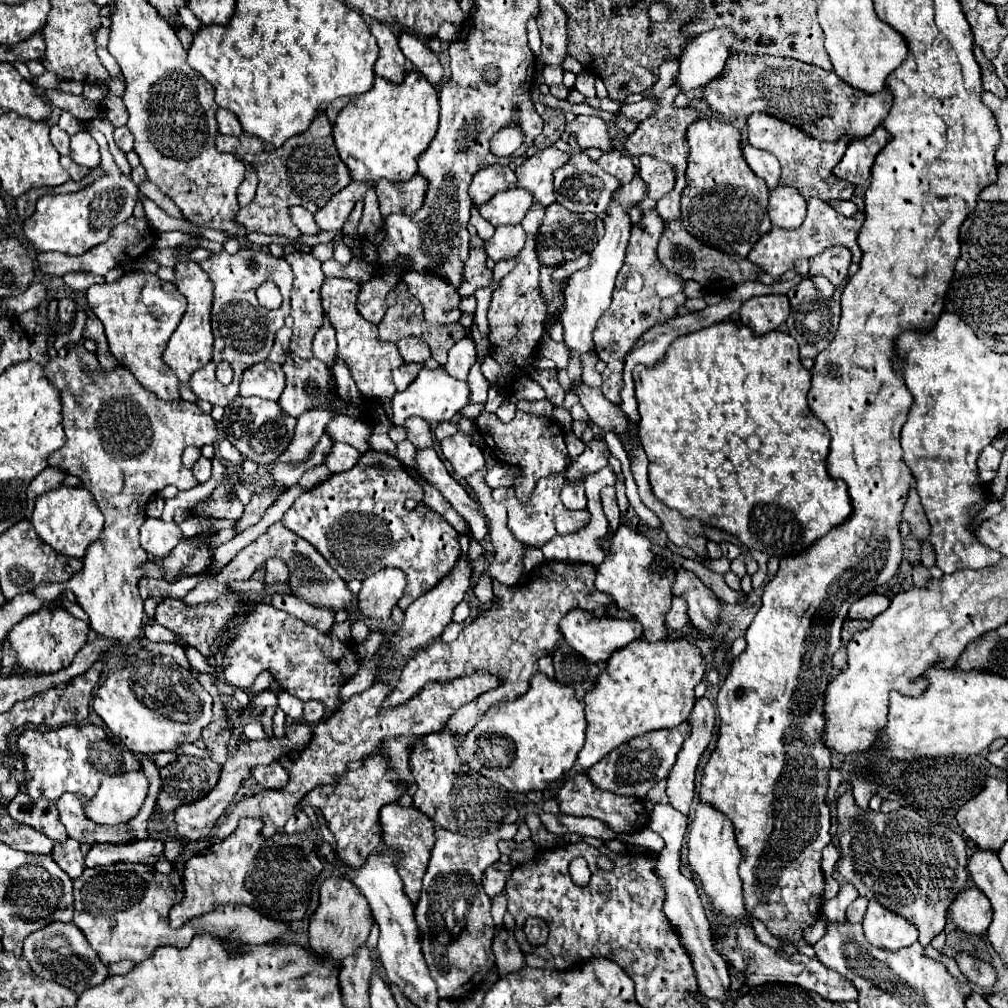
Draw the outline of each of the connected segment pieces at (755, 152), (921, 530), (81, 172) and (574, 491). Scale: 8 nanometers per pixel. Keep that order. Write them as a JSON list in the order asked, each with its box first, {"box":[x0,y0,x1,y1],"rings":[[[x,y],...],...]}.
[{"box":[743,145,781,189],"rings":[[[743,145],[743,155],[749,163],[749,167],[765,179],[767,187],[769,189],[775,189],[779,185],[779,175],[781,175],[781,167],[777,163],[777,157],[767,153],[767,151],[761,151],[761,149],[755,149],[755,147],[749,147],[749,145]]]},{"box":[903,483,929,541],"rings":[[[911,483],[911,489],[909,489],[909,495],[907,495],[907,503],[905,503],[905,509],[903,509],[903,521],[909,523],[911,527],[911,533],[915,537],[919,537],[919,541],[925,541],[929,537],[929,521],[925,517],[925,511],[921,507],[921,501],[919,501],[919,495],[917,495],[917,489],[915,489],[915,483]]]},{"box":[61,157,89,181],"rings":[[[61,157],[61,165],[69,171],[69,175],[71,175],[71,179],[73,181],[81,181],[83,177],[87,177],[87,173],[89,173],[89,167],[81,167],[81,165],[77,165],[71,157]]]},{"box":[561,483,587,511],"rings":[[[583,483],[565,485],[563,491],[561,491],[561,503],[563,503],[567,509],[571,509],[571,511],[585,509],[585,507],[587,507],[587,497],[585,497]]]}]

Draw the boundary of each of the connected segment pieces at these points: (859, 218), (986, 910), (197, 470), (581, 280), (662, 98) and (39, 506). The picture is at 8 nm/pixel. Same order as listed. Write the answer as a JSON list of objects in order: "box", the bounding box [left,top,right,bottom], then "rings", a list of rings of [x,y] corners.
[{"box":[747,199,865,277],"rings":[[[809,199],[809,207],[807,207],[807,217],[805,223],[799,229],[783,229],[783,227],[773,227],[771,233],[763,235],[753,251],[749,251],[747,259],[753,261],[753,265],[757,265],[759,269],[763,269],[765,273],[769,273],[771,277],[781,277],[783,273],[791,271],[795,265],[795,259],[801,257],[815,257],[819,253],[823,253],[827,247],[833,245],[843,245],[853,253],[853,261],[859,263],[861,261],[861,249],[857,245],[857,233],[861,229],[865,221],[865,215],[861,211],[857,211],[855,217],[845,217],[841,213],[837,213],[835,209],[831,209],[825,201],[821,199]]]},{"box":[949,887,993,935],"rings":[[[969,887],[955,897],[949,913],[957,929],[969,935],[983,935],[991,923],[993,911],[989,899],[977,887]]]},{"box":[193,457,211,483],"rings":[[[201,457],[201,459],[193,465],[193,473],[195,473],[195,477],[197,477],[199,483],[205,483],[205,481],[211,477],[211,461],[205,459],[205,457]]]},{"box":[557,175,647,391],"rings":[[[635,175],[635,179],[627,185],[621,185],[617,191],[613,191],[613,199],[607,207],[607,215],[603,219],[605,225],[605,235],[597,241],[595,249],[591,251],[591,259],[589,265],[581,271],[575,271],[569,277],[567,289],[565,289],[565,309],[563,315],[559,317],[559,321],[565,327],[565,343],[571,349],[571,361],[567,369],[557,371],[559,383],[565,391],[569,391],[569,385],[573,379],[581,379],[581,353],[589,353],[593,349],[593,329],[597,319],[603,315],[603,311],[611,305],[611,293],[615,287],[615,277],[623,265],[625,259],[625,249],[627,249],[627,241],[629,241],[629,231],[631,231],[631,221],[629,221],[629,209],[639,205],[643,199],[647,197],[647,185],[645,181]]]},{"box":[623,59,699,221],"rings":[[[671,59],[667,63],[661,65],[659,69],[659,79],[663,79],[663,83],[655,83],[649,91],[649,99],[657,103],[657,109],[653,115],[649,115],[645,121],[639,123],[637,131],[627,135],[623,139],[623,151],[631,157],[639,157],[639,155],[653,155],[655,159],[661,159],[669,165],[673,165],[675,169],[675,189],[671,193],[667,193],[663,199],[657,201],[657,213],[661,215],[663,221],[675,221],[679,219],[681,211],[679,211],[679,197],[681,197],[681,191],[685,187],[685,167],[687,167],[687,141],[685,141],[685,131],[691,124],[691,121],[696,121],[699,116],[693,107],[677,109],[673,99],[675,95],[679,93],[673,85],[671,85],[671,79],[675,75],[673,69],[677,69],[677,59]]]},{"box":[31,487,103,559],"rings":[[[57,487],[57,489],[41,495],[41,499],[37,499],[33,515],[31,515],[31,523],[33,523],[39,539],[43,543],[51,545],[55,549],[55,553],[81,559],[85,555],[85,549],[91,545],[91,541],[95,541],[101,535],[103,515],[87,489]]]}]

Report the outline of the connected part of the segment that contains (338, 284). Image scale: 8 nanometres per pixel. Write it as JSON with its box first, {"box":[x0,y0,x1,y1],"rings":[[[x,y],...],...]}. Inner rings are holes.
{"box":[320,277,403,399],"rings":[[[329,277],[325,279],[320,290],[321,302],[325,315],[337,333],[337,355],[345,359],[357,389],[367,399],[391,399],[395,395],[395,385],[391,381],[391,371],[403,365],[401,353],[395,343],[381,343],[377,339],[377,327],[365,319],[361,319],[357,311],[356,301],[360,290],[359,283],[348,279]]]}

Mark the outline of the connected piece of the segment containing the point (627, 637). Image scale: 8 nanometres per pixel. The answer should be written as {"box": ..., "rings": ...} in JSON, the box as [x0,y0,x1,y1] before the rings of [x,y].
{"box":[559,609,643,663],"rings":[[[581,609],[567,613],[565,619],[561,619],[559,627],[561,627],[561,633],[563,633],[567,645],[573,647],[581,657],[589,659],[591,663],[607,661],[613,651],[625,647],[627,643],[631,643],[643,635],[641,623],[637,623],[637,621],[625,621],[625,619],[613,619],[613,617],[597,619],[591,613],[581,611]]]}

